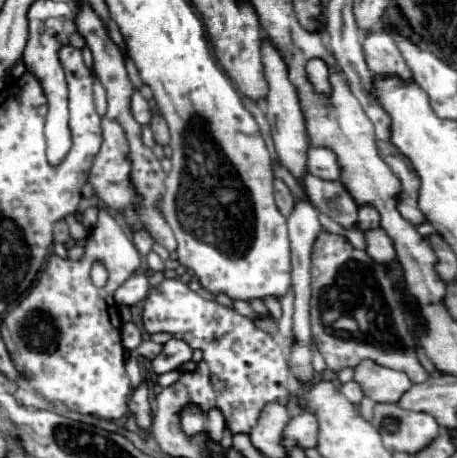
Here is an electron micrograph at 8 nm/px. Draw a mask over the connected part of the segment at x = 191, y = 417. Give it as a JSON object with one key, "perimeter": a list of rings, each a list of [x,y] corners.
{"perimeter":[[[186,406],[182,410],[182,416],[180,416],[180,422],[182,422],[182,430],[192,436],[192,434],[198,434],[198,432],[206,432],[206,414],[200,412],[198,408],[194,406]]]}

